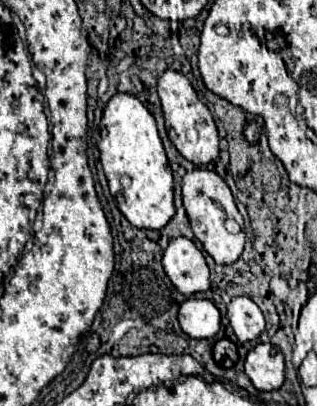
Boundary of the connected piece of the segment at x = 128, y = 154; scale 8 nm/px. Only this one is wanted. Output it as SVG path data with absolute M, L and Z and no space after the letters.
M114 94L100 122L100 162L118 210L136 228L160 230L175 215L174 180L154 116L130 94Z

